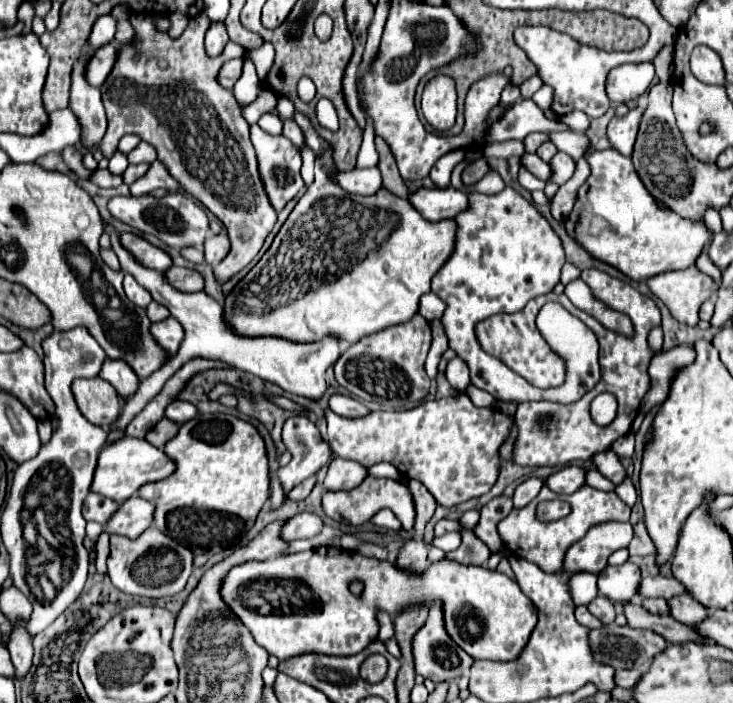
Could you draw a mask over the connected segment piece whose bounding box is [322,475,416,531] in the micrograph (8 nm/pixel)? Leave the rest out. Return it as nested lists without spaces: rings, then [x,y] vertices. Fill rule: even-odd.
[[[366,477],[362,485],[354,487],[352,491],[326,491],[324,493],[324,499],[322,499],[322,505],[324,505],[324,513],[328,517],[334,519],[334,513],[342,519],[346,519],[348,523],[352,525],[362,525],[362,523],[368,523],[372,519],[372,515],[376,515],[376,511],[380,509],[392,509],[394,515],[400,519],[402,528],[406,531],[412,531],[415,522],[415,508],[412,501],[412,495],[408,491],[408,485],[402,483],[402,481],[392,481],[392,479],[378,479],[378,477]]]

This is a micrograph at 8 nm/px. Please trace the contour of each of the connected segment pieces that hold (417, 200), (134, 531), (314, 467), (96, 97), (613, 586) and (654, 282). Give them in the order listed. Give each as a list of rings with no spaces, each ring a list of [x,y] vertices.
[[[418,189],[410,193],[410,203],[420,211],[420,215],[428,221],[454,219],[464,207],[468,207],[468,197],[454,189]]]
[[[134,495],[128,501],[124,501],[120,509],[112,515],[112,519],[106,525],[106,531],[136,539],[154,523],[152,513],[154,513],[152,503]]]
[[[292,415],[286,419],[282,439],[292,453],[292,461],[278,469],[278,479],[282,483],[284,495],[288,495],[292,487],[314,475],[330,459],[332,451],[328,443],[322,441],[316,425],[306,415]]]
[[[86,45],[72,71],[72,89],[70,89],[70,109],[74,111],[74,115],[82,125],[84,145],[98,145],[106,133],[106,113],[100,89],[92,87],[86,79],[86,67],[92,55],[94,49]]]
[[[626,561],[618,567],[606,567],[598,575],[598,591],[614,603],[628,603],[638,597],[640,567]]]
[[[688,267],[682,271],[666,271],[646,281],[650,291],[664,301],[674,319],[690,327],[698,325],[700,305],[716,293],[716,283],[698,271]]]

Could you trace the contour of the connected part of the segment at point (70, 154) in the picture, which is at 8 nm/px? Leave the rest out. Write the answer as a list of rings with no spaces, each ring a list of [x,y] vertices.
[[[66,147],[66,149],[64,149],[64,161],[70,165],[72,171],[76,171],[78,177],[82,177],[82,179],[92,179],[92,173],[94,173],[94,171],[90,171],[90,169],[86,169],[86,167],[82,165],[82,157],[76,153],[74,147]]]

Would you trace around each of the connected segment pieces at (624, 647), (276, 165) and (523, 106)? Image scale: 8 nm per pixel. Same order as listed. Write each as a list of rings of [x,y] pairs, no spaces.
[[[610,623],[608,627],[590,631],[590,647],[592,647],[596,661],[606,663],[614,669],[646,669],[648,671],[652,659],[656,655],[660,655],[660,651],[664,651],[668,647],[668,643],[658,633],[646,631],[646,629],[632,629],[628,625],[618,627],[618,625]]]
[[[252,127],[250,129],[252,135],[252,145],[256,149],[258,155],[258,169],[266,187],[266,193],[270,197],[270,203],[276,211],[282,211],[284,205],[296,197],[296,193],[304,187],[304,181],[300,177],[300,167],[302,167],[302,155],[298,147],[292,147],[292,143],[288,143],[288,139],[284,139],[284,135],[270,135],[266,131],[262,131],[260,127]]]
[[[520,99],[504,119],[496,121],[488,131],[488,143],[506,139],[524,139],[534,131],[567,131],[570,128],[561,121],[548,121],[544,111],[532,99]]]

